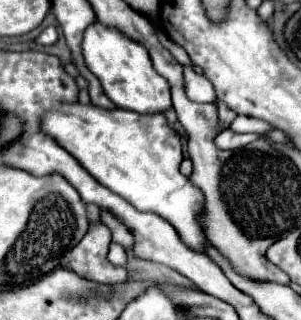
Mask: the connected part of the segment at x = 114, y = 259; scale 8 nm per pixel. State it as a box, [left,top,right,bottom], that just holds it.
[108,241,128,267]

